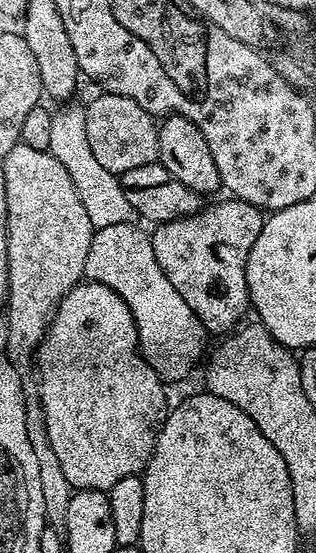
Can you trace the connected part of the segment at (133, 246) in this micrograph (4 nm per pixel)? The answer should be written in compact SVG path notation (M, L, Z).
M125 221L105 229L104 237L106 241L95 239L90 245L88 259L84 259L85 280L108 287L128 306L138 332L138 348L142 350L142 358L150 364L152 371L156 371L160 380L163 383L184 380L193 371L194 364L203 360L202 348L206 345L206 337L208 338L207 330L202 328L192 307L184 303L180 291L176 291L176 287L168 283L168 275L164 275L160 263L156 263L156 251L152 251L150 233L147 230L137 229L134 223Z

